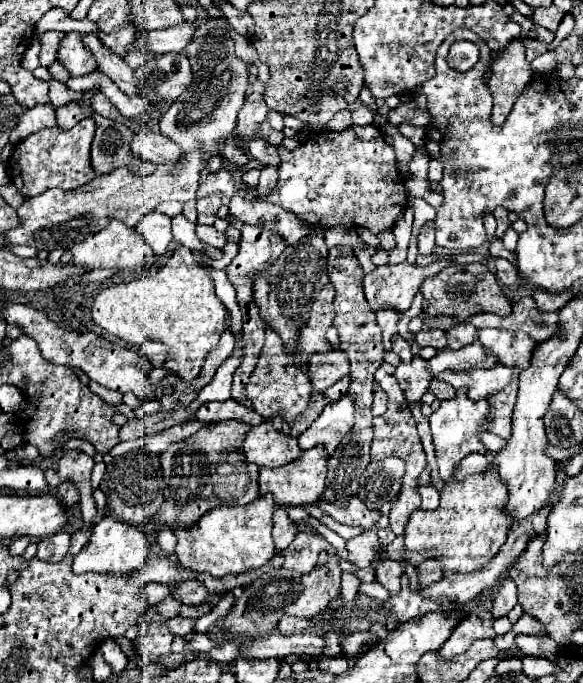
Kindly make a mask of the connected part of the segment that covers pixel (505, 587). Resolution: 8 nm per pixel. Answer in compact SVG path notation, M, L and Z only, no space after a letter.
M504 577L502 583L500 583L500 587L494 593L494 607L492 607L494 619L508 615L514 609L516 603L518 603L516 585L514 585L514 581L510 577Z

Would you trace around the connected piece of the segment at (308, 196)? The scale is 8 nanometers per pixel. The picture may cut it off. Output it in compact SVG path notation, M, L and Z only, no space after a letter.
M376 125L312 133L296 151L278 147L278 155L278 183L264 197L256 193L256 199L280 205L314 227L366 227L378 235L392 229L398 213L408 203L394 149L384 141Z

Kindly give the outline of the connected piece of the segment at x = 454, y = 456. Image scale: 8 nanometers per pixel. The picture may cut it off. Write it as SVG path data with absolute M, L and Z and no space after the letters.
M458 389L454 399L442 401L440 409L432 413L430 417L430 429L432 429L432 439L436 447L436 461L440 467L440 477L448 481L454 473L454 467L470 453L482 453L486 455L488 449L480 441L478 433L488 431L490 425L490 405L488 401L472 401L466 395L466 389Z

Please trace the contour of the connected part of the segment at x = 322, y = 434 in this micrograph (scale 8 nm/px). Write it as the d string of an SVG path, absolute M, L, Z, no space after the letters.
M344 395L336 403L328 403L322 415L298 437L300 449L312 449L314 445L322 443L328 453L340 445L344 435L354 427L354 399Z

